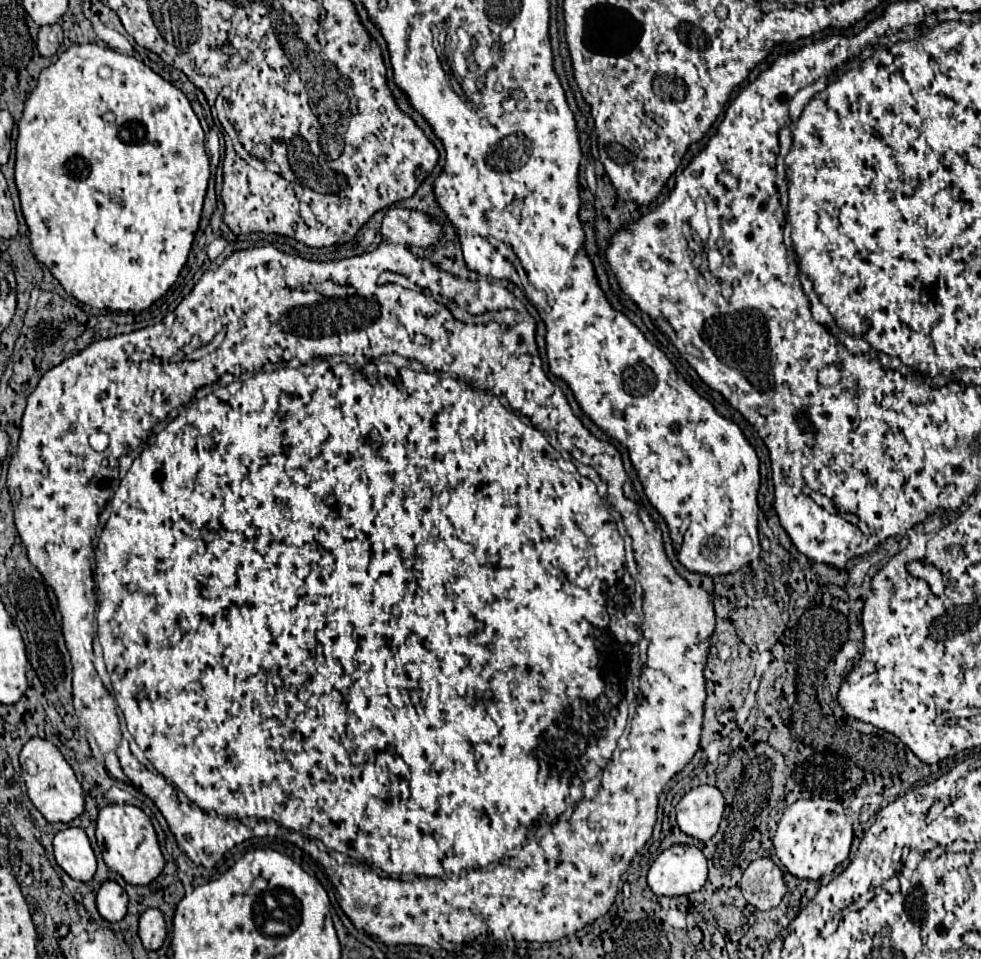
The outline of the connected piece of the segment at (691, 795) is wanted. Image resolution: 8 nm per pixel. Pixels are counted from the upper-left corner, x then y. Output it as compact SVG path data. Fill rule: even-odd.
M716 786L692 788L676 806L676 820L684 834L696 840L710 840L718 832L724 814L724 796Z

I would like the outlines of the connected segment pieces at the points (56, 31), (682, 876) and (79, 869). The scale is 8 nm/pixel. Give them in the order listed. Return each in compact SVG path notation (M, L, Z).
M54 24L54 26L42 26L40 32L38 32L38 50L44 58L48 56L54 56L58 46L62 44L62 26L60 24Z
M672 846L650 866L648 886L658 896L682 896L700 890L706 874L706 856L702 850L696 846Z
M68 828L54 838L54 856L58 866L74 880L88 882L96 874L96 856L82 828Z

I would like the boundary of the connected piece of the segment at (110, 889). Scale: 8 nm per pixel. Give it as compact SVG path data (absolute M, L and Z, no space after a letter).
M108 880L100 886L96 904L98 904L98 912L104 920L120 922L128 912L128 894L114 880Z

